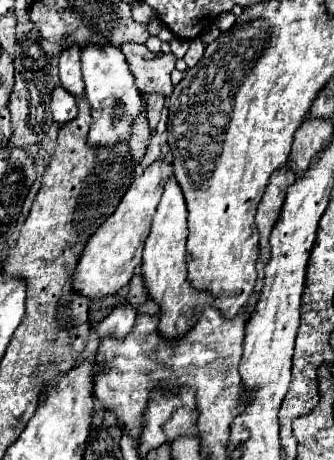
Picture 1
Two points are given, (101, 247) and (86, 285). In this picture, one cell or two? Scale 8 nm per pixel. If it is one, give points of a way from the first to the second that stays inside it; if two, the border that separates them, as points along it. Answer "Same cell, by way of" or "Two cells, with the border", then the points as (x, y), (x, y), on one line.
Same cell, by way of (97, 266)

